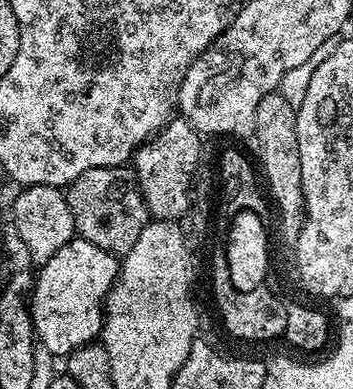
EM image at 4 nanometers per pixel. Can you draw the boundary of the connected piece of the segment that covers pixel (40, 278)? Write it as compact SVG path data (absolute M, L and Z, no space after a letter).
M76 237L39 266L40 273L33 280L29 298L29 313L37 342L54 357L66 357L101 334L103 305L116 280L119 264L115 254Z

